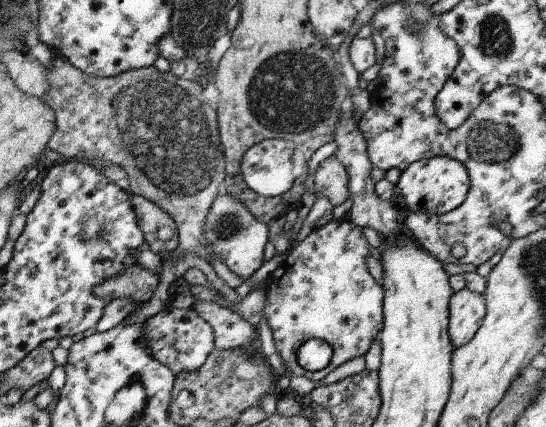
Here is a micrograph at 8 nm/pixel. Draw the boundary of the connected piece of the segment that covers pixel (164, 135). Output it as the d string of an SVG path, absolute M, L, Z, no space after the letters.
M56 55L44 67L49 90L40 99L56 112L56 131L47 148L59 152L67 161L101 161L121 166L129 179L131 194L150 200L175 220L179 244L170 261L174 261L179 254L197 254L207 261L211 260L214 252L205 238L205 220L217 196L225 193L228 157L221 140L220 112L217 112L217 103L208 84L199 83L197 78L181 79L177 72L161 72L154 66L111 78L94 77Z

